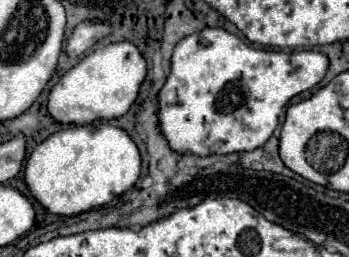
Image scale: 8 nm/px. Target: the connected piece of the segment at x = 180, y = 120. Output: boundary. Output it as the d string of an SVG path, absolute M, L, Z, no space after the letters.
M204 28L174 48L172 72L160 90L160 130L176 152L210 156L256 150L276 130L288 100L314 88L326 70L328 56L322 52L256 50L224 28Z

